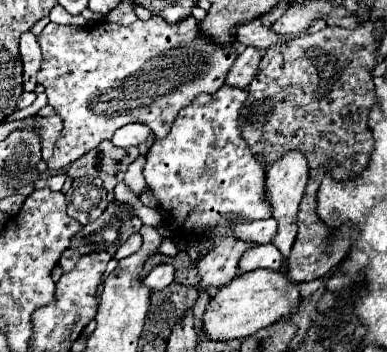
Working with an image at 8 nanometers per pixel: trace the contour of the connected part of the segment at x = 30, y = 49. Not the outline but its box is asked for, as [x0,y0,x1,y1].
[19,32,41,92]

